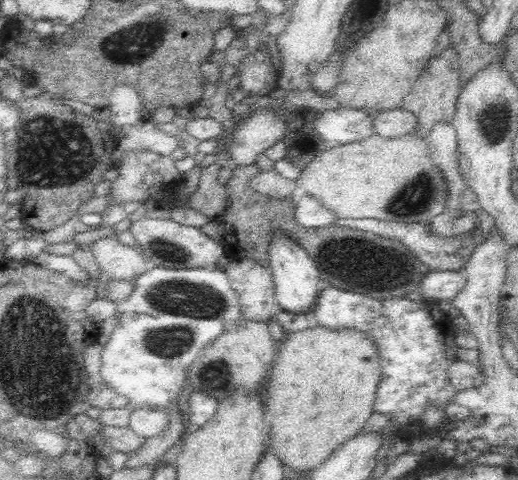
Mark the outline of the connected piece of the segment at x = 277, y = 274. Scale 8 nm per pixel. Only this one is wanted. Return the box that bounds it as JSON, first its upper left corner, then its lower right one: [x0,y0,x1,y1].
[268,231,321,314]

